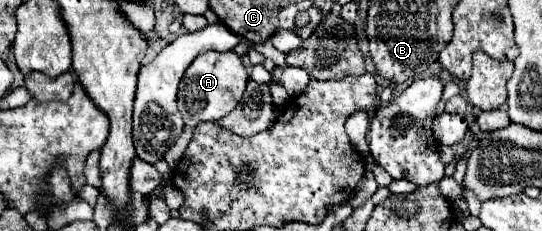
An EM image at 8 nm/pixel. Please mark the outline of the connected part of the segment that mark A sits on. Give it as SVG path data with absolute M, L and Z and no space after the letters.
M207 51L187 67L181 85L179 85L179 113L185 121L185 135L193 135L193 129L201 121L219 121L221 117L229 115L237 103L243 97L245 85L249 81L247 69L243 67L241 59L231 51L231 53L217 53L217 51Z

